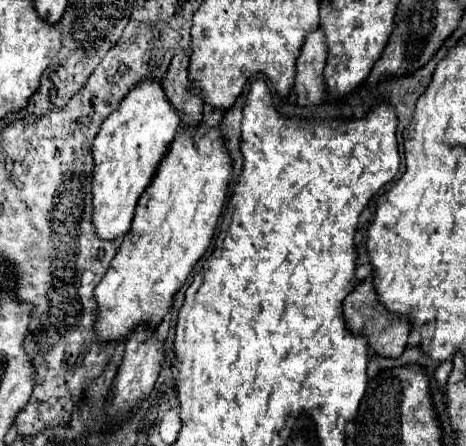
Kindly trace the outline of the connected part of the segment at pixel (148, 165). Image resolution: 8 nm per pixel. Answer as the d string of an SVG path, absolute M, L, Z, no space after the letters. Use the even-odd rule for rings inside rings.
M142 80L136 84L122 104L104 120L94 144L94 182L92 182L92 204L94 204L94 228L104 240L122 238L132 224L134 208L140 194L150 184L156 166L166 154L168 144L180 130L180 116L170 108L170 100L162 92L160 80Z

